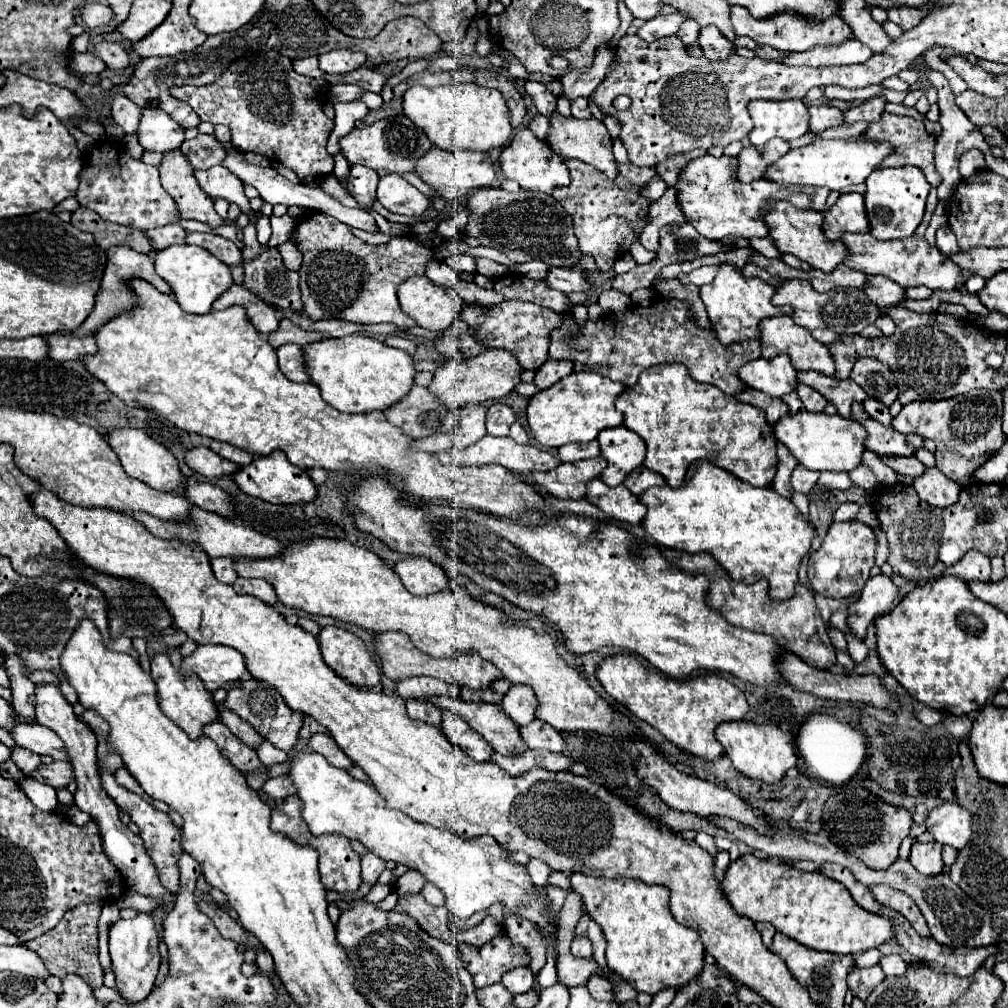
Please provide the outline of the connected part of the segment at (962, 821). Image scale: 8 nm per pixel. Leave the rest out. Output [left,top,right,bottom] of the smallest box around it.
[926,802,972,850]

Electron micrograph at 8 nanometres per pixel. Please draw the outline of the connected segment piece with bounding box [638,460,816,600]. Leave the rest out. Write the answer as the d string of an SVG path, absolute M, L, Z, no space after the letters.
M696 460L688 468L684 484L680 488L648 488L648 492L642 492L638 500L648 508L646 518L642 520L642 528L658 546L682 550L688 554L708 552L728 572L728 576L738 582L750 584L760 578L766 578L770 582L772 600L788 600L794 596L794 584L798 582L798 566L802 556L810 550L816 530L800 516L798 508L790 500L782 498L774 488L750 486L708 460Z

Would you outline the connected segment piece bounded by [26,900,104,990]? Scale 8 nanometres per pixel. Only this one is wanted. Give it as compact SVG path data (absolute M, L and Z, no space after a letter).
M100 900L74 908L72 912L64 914L64 918L58 922L58 926L54 930L50 930L48 934L44 934L36 940L30 940L26 946L42 958L42 962L46 964L46 968L52 976L62 980L68 972L74 972L76 976L84 978L92 990L96 990L102 986L102 980L104 980L102 966L98 962L98 928L96 928L100 912L102 912Z

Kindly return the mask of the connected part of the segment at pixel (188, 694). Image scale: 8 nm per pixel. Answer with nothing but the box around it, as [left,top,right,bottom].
[152,648,218,740]

